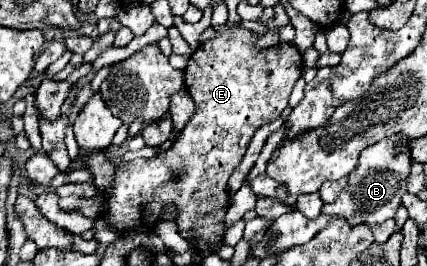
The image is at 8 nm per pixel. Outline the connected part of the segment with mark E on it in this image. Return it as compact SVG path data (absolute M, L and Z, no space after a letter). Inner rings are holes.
M234 28L228 32L218 32L214 38L196 48L186 66L186 90L196 104L194 116L188 120L180 136L174 140L174 146L162 152L158 158L144 160L134 158L130 162L120 162L112 190L106 192L106 212L104 220L108 226L118 230L120 234L130 234L136 230L154 228L160 222L160 212L166 204L174 202L178 208L176 224L182 238L192 238L196 246L202 250L204 246L216 244L224 232L224 214L230 204L230 194L226 190L228 178L242 162L242 156L254 136L254 132L272 120L276 120L282 110L288 106L288 96L302 76L302 54L292 42L280 42L280 46L256 48L256 40L260 36L246 28ZM170 170L180 172L180 180L172 180Z

